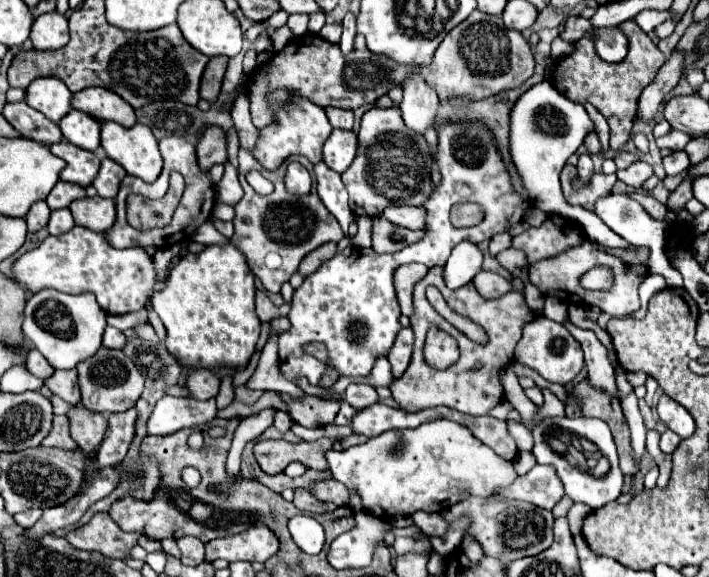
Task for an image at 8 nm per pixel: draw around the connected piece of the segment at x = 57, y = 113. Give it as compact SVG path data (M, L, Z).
M38 77L26 87L26 103L58 123L70 111L70 89L52 77Z

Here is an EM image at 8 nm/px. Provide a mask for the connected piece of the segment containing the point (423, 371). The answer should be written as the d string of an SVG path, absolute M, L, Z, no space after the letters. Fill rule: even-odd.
M432 267L432 269L428 269L426 277L420 279L414 285L414 293L412 293L414 313L410 315L410 327L414 329L414 335L416 335L414 355L412 355L410 367L406 369L406 373L400 379L396 379L390 385L390 391L392 391L392 397L396 399L396 403L404 411L410 411L410 413L420 411L420 409L428 409L428 407L444 405L444 407L450 407L450 409L456 409L456 411L462 411L462 413L468 413L468 415L488 415L504 397L504 389L502 389L502 383L500 383L500 369L504 369L514 359L516 343L522 337L520 329L522 329L524 321L532 321L534 315L528 309L522 293L510 291L500 299L486 301L486 299L482 299L478 295L478 291L476 291L476 287L472 283L468 283L468 285L464 285L460 289L448 289L446 283L444 283L442 273L444 273L442 267ZM426 285L436 285L452 311L456 311L456 313L472 319L476 325L484 327L484 331L488 335L488 343L480 345L480 343L470 341L452 323L448 323L444 317L440 317L436 313L436 309L426 299L426 293L424 293ZM432 325L446 331L446 333L450 333L458 341L460 359L448 369L434 369L424 361L424 353L422 353L424 339L426 339L426 333L428 333L428 329ZM476 365L480 365L478 371L472 369Z

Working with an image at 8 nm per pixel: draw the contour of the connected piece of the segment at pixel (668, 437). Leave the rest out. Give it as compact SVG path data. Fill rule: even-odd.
M666 431L666 433L662 433L662 439L660 439L660 449L664 451L664 453L672 453L676 447L678 447L680 441L682 439L678 436L674 431Z

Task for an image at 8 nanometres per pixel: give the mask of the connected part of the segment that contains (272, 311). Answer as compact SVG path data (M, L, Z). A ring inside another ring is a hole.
M256 289L256 313L260 321L272 321L276 317L287 316L291 309L291 303L284 303L281 307L274 307L272 301L264 291Z

